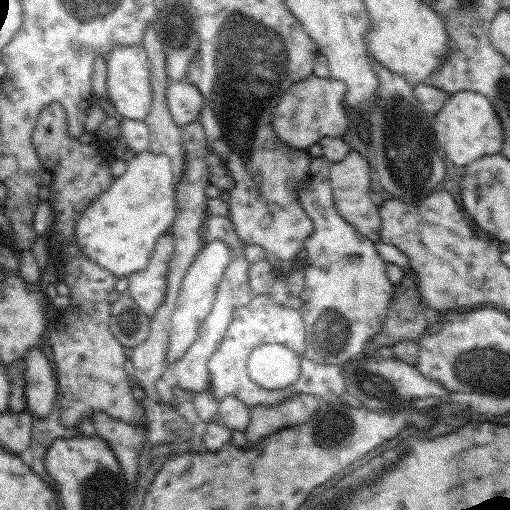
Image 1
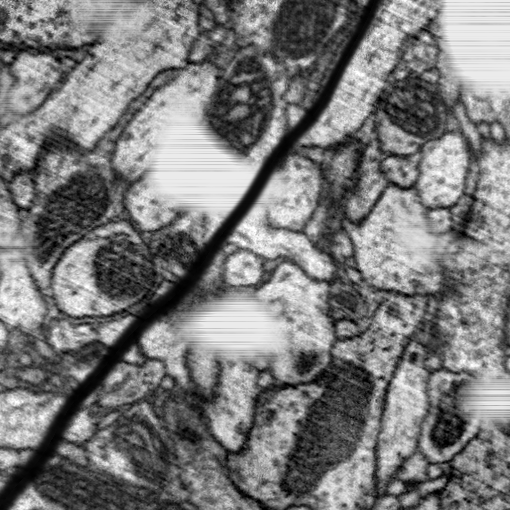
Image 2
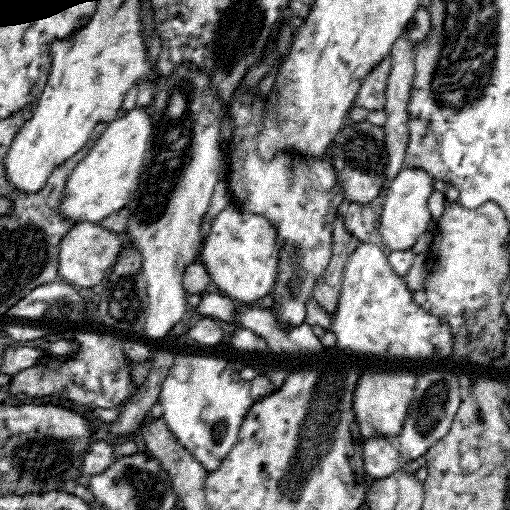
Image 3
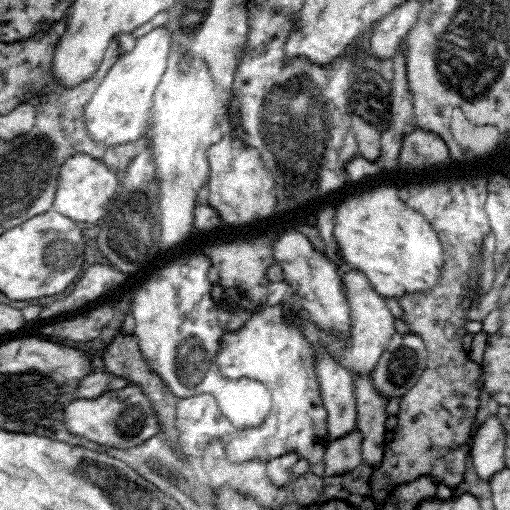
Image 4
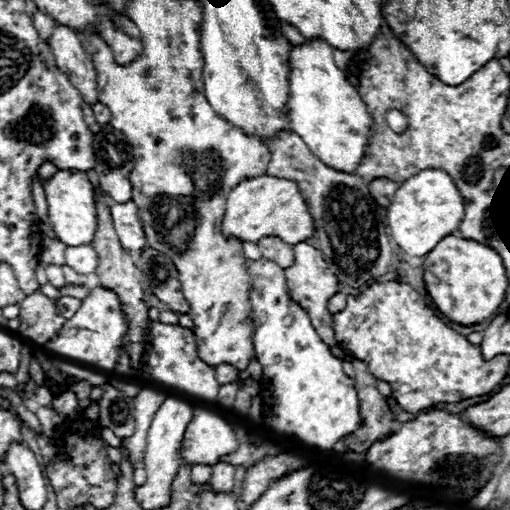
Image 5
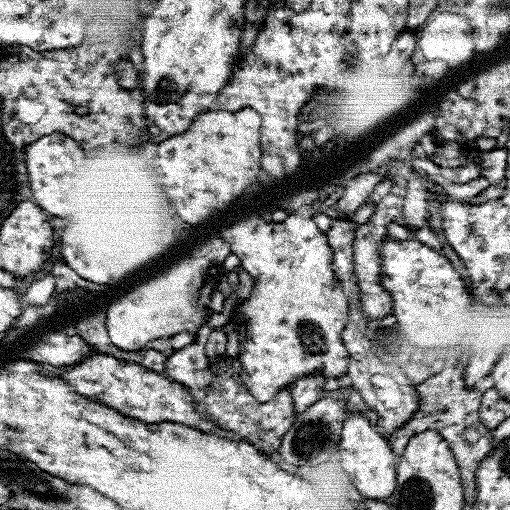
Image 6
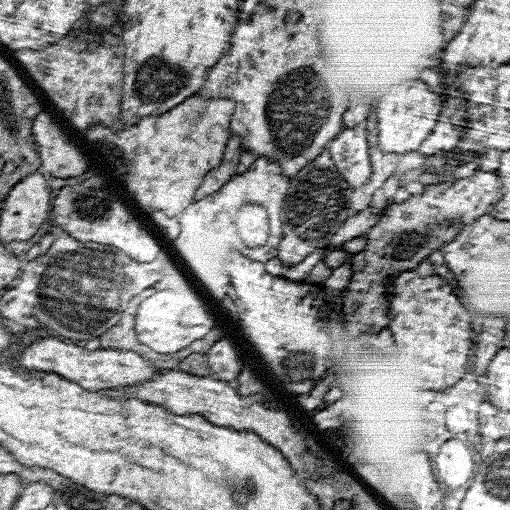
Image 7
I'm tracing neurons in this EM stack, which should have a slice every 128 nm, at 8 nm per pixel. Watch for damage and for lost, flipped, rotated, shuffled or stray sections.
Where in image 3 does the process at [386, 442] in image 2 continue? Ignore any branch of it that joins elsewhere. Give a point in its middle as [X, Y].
[383, 397]

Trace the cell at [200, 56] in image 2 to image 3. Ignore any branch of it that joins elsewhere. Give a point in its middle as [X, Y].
[147, 89]

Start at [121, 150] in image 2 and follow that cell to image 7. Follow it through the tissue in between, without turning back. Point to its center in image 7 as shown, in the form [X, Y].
[178, 24]

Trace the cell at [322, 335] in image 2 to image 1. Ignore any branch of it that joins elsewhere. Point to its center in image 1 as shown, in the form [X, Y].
[250, 49]

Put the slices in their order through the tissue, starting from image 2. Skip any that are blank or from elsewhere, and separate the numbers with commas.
2, 3, 4, 1, 5, 6, 7

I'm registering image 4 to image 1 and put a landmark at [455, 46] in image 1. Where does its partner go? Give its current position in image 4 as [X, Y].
[91, 106]

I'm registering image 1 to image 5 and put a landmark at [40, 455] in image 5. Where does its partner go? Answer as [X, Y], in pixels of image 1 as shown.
[54, 342]

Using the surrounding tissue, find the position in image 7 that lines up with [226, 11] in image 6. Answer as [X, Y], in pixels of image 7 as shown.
[209, 3]

